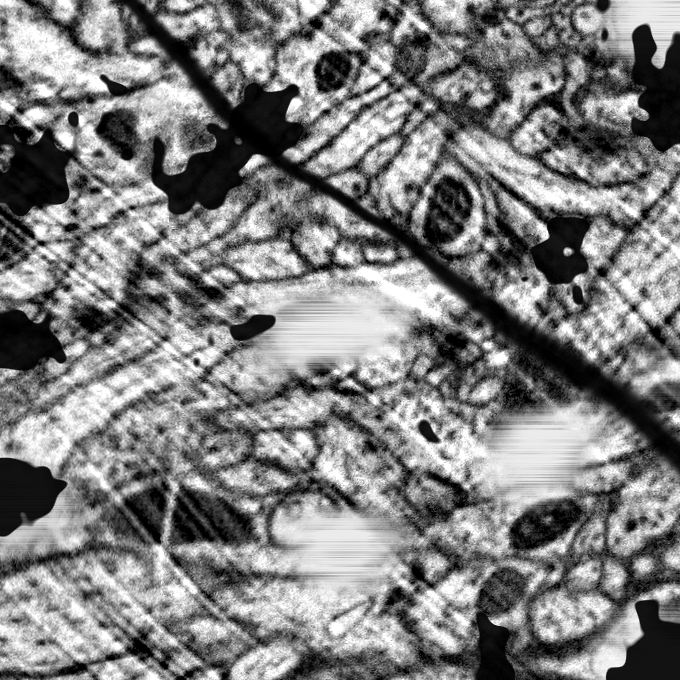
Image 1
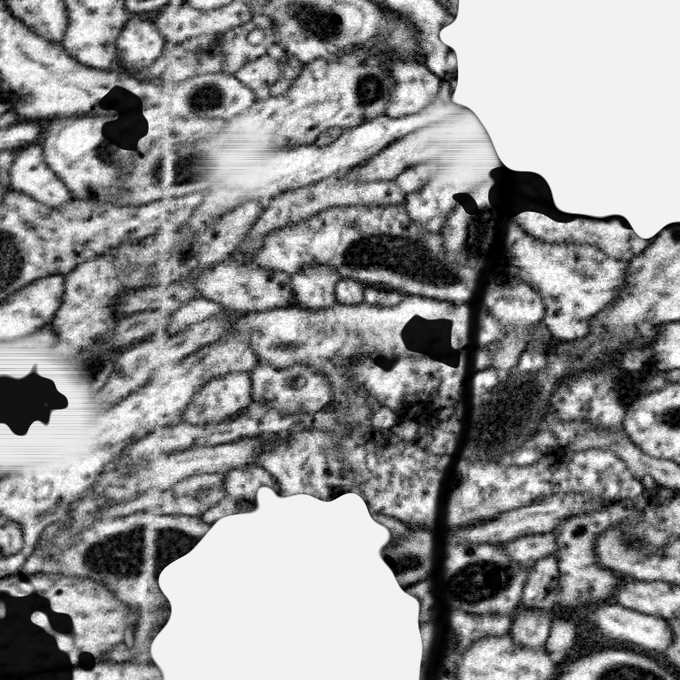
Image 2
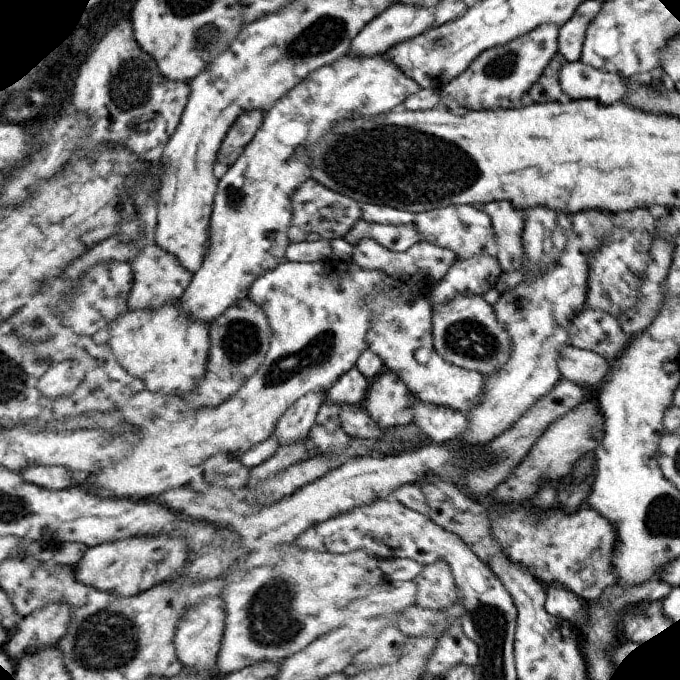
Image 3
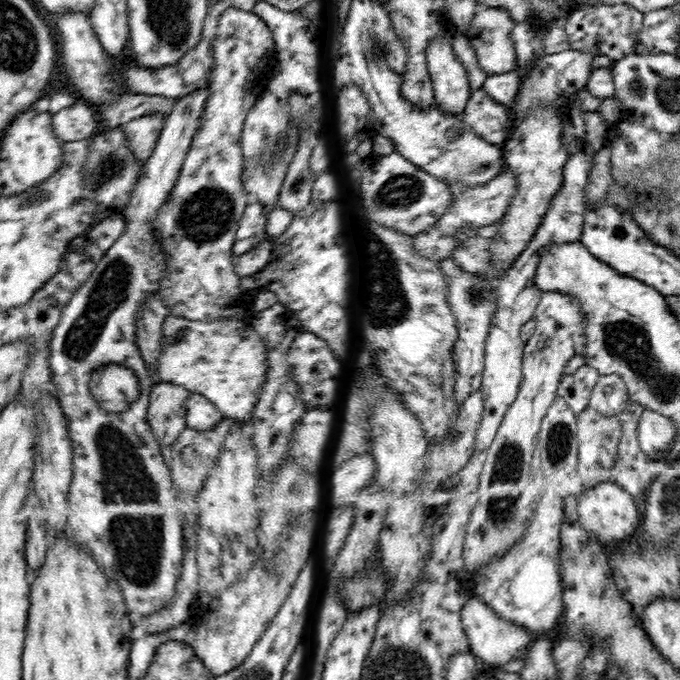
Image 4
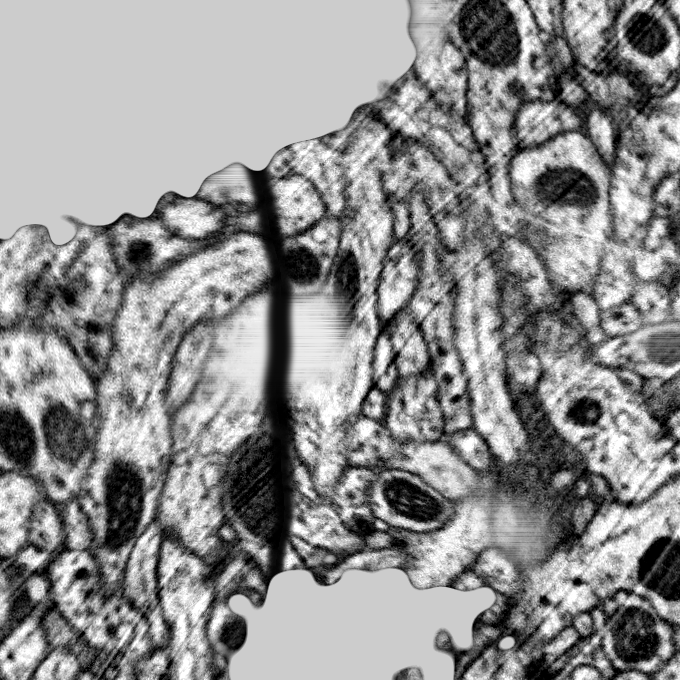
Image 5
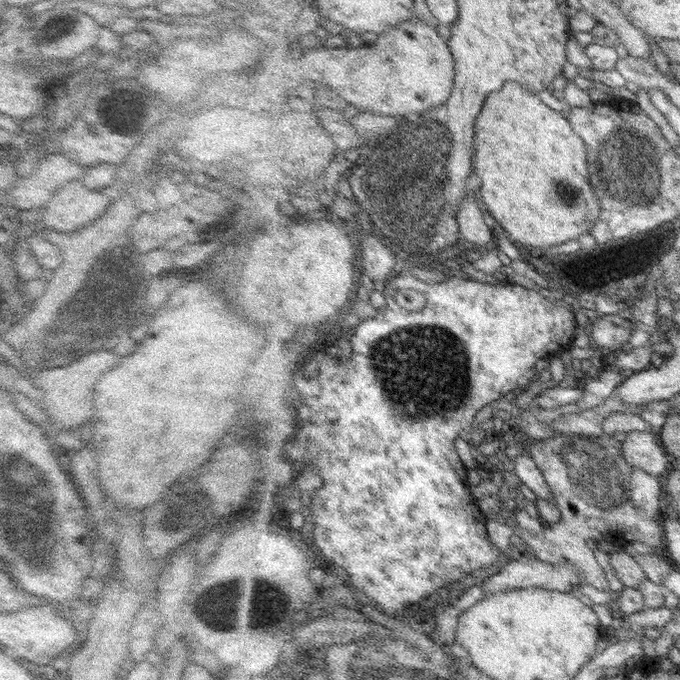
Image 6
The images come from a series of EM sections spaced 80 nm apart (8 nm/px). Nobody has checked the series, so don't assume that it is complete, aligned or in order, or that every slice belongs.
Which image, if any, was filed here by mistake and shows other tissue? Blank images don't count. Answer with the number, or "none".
6

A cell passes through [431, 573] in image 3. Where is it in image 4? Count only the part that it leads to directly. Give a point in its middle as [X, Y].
[576, 388]

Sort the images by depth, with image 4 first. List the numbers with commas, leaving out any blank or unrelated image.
4, 2, 1, 5, 3

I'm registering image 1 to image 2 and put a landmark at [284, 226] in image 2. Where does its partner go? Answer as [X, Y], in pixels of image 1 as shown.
[286, 191]

